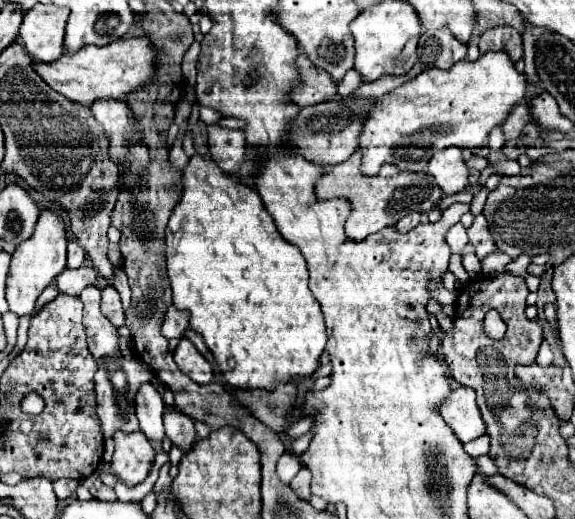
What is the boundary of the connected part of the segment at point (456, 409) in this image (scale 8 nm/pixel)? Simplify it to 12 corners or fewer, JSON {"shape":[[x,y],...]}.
{"shape":[[470,387],[454,389],[438,405],[462,443],[486,433]]}

